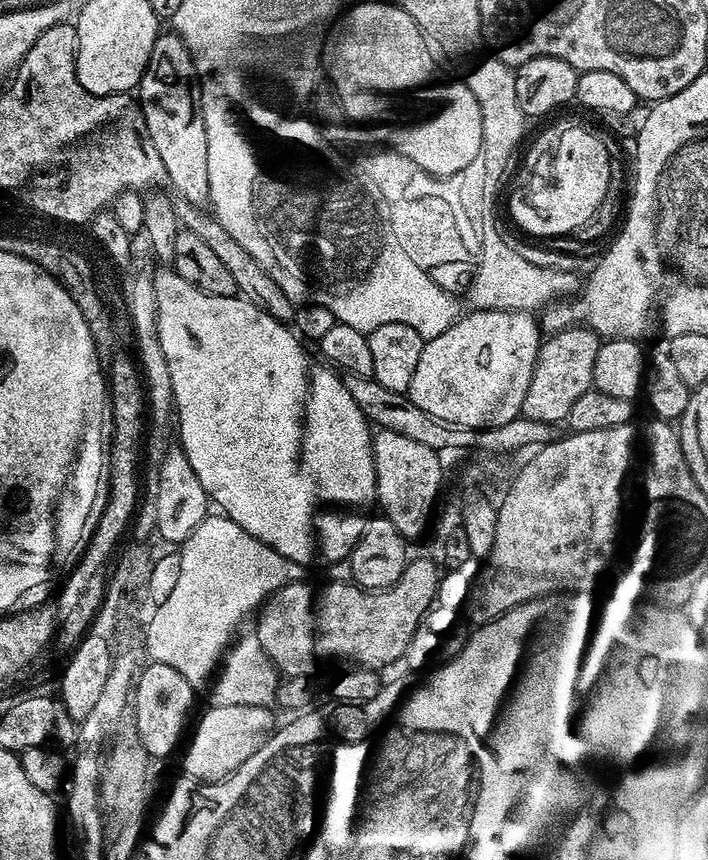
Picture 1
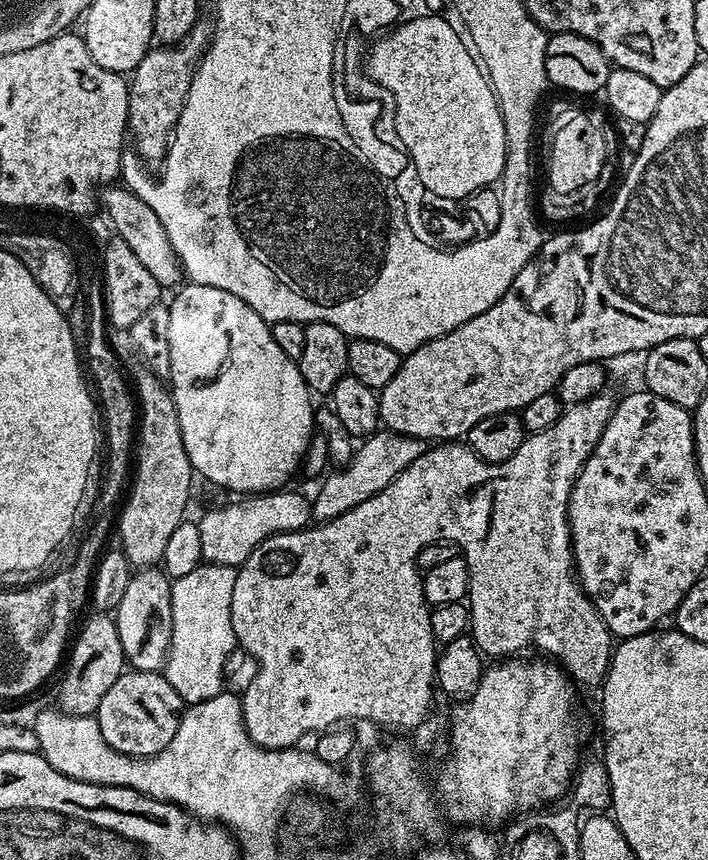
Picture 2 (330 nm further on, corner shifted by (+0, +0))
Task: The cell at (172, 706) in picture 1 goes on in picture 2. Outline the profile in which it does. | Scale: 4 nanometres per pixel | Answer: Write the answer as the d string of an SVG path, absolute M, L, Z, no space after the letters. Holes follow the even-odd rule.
M125 670L118 682L106 690L94 715L102 730L102 738L106 738L114 750L127 756L143 758L157 756L174 738L184 707L184 700L178 690L174 690L174 686L170 686L170 682L160 672Z

